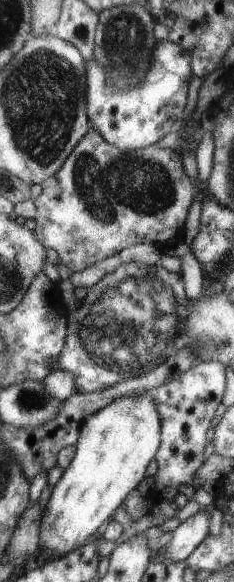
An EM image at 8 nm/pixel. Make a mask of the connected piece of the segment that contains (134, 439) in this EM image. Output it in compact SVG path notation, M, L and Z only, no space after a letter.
M148 393L117 398L87 419L76 444L74 460L53 488L42 519L39 548L47 555L46 560L65 557L88 542L90 534L120 506L128 492L134 490L136 484L144 478L146 464L155 457L160 444L160 432L160 415Z

